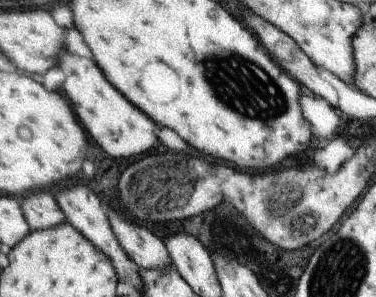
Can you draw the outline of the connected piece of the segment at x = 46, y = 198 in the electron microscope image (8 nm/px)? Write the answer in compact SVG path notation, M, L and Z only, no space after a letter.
M48 190L36 191L25 196L20 202L32 231L54 228L67 221L55 194Z

